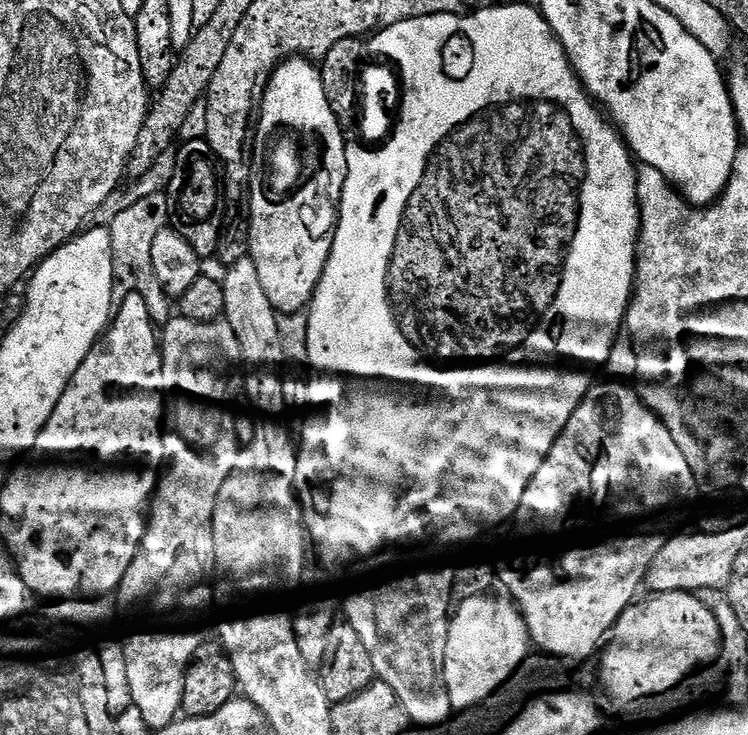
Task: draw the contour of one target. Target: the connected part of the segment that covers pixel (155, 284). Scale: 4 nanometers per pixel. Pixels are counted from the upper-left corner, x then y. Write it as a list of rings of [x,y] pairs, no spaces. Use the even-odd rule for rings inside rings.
[[[160,191],[148,192],[145,196],[138,197],[133,204],[126,205],[113,218],[112,224],[107,225],[116,283],[121,289],[124,287],[124,290],[128,292],[137,292],[144,299],[152,323],[157,326],[168,323],[170,313],[174,308],[168,291],[162,286],[162,282],[158,282],[158,273],[154,270],[153,257],[154,237],[162,229],[169,227],[169,224],[168,198],[163,191]]]

